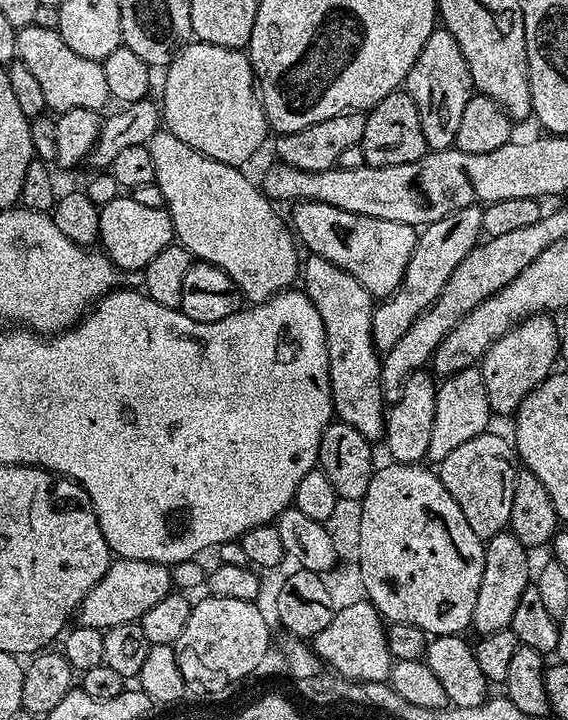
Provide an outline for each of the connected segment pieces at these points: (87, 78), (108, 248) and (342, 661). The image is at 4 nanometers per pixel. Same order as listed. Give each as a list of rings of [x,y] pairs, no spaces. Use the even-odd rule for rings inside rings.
[[[28,24],[16,33],[16,54],[18,59],[34,74],[34,79],[42,85],[42,95],[46,97],[48,108],[53,113],[69,112],[79,108],[103,109],[110,97],[106,90],[106,74],[99,60],[82,58],[74,54],[66,42],[62,42],[55,28],[43,28]]]
[[[121,194],[110,202],[99,205],[98,244],[104,255],[111,260],[112,267],[121,273],[139,273],[157,254],[162,254],[166,246],[174,242],[172,219],[168,216],[168,209],[163,206],[155,208],[152,204],[143,204],[132,196],[135,195]]]
[[[359,598],[353,604],[337,607],[330,626],[322,634],[313,636],[310,645],[333,673],[353,682],[384,682],[391,677],[394,663],[388,649],[386,621],[367,599]]]

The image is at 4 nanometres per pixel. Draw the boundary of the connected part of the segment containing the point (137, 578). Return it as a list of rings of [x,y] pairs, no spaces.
[[[113,559],[106,574],[102,574],[90,594],[82,598],[78,609],[79,627],[107,630],[114,626],[137,623],[146,610],[150,610],[150,606],[158,606],[158,602],[162,602],[162,598],[166,598],[173,590],[172,569],[169,565],[145,560]]]

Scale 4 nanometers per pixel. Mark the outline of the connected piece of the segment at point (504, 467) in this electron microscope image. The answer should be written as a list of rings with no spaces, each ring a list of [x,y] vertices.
[[[489,430],[481,436],[470,438],[470,442],[462,442],[462,446],[458,446],[450,458],[438,464],[440,481],[446,490],[450,490],[454,502],[462,506],[462,514],[466,514],[466,522],[470,522],[470,530],[474,530],[474,534],[478,534],[485,542],[508,528],[518,475],[513,445],[495,436],[494,432]]]

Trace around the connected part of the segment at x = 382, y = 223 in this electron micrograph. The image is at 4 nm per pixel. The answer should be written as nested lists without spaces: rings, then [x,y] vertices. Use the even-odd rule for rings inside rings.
[[[301,200],[293,203],[291,208],[291,227],[299,243],[303,247],[305,244],[311,255],[326,258],[326,262],[342,266],[346,274],[354,274],[354,278],[358,278],[358,282],[362,282],[362,286],[374,298],[389,296],[400,285],[410,262],[410,254],[414,254],[417,229],[402,222],[386,222],[386,218],[350,214],[346,210],[338,210],[338,206],[317,200]]]

